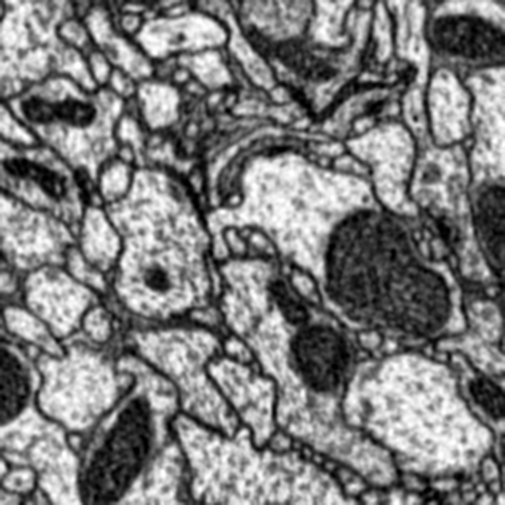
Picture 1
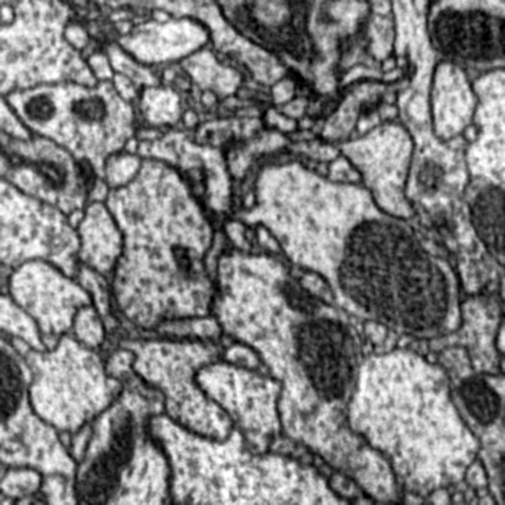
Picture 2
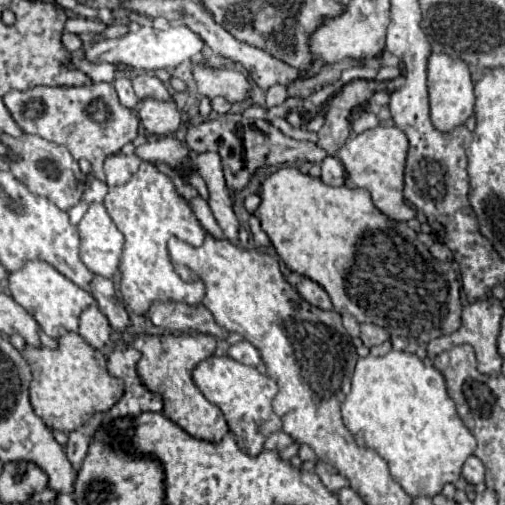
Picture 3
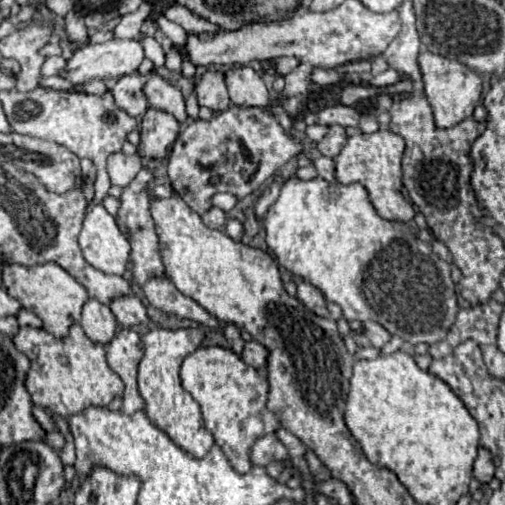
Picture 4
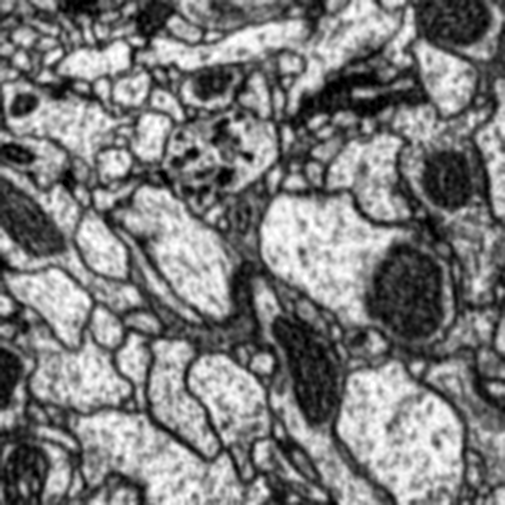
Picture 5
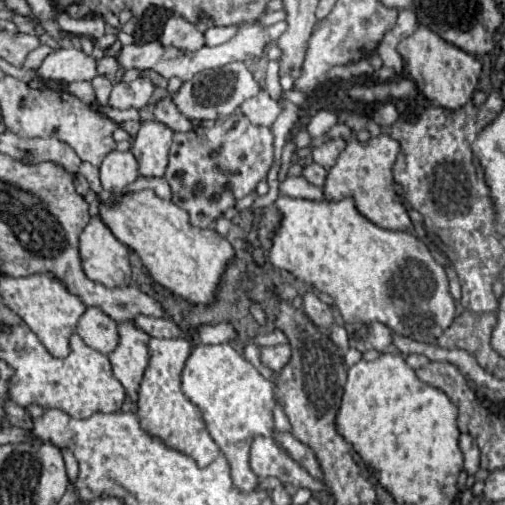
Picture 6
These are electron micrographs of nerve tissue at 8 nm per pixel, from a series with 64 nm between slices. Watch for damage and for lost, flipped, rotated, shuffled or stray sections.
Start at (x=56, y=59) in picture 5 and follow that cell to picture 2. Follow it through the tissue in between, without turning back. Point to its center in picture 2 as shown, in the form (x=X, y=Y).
(x=100, y=64)

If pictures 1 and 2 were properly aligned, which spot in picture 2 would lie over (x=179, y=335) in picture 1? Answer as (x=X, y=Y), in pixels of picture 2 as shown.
(x=171, y=348)

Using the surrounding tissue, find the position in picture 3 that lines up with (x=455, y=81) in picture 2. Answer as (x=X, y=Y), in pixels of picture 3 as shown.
(x=453, y=77)

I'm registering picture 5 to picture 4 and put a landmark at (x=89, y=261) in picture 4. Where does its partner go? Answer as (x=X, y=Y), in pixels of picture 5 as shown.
(x=89, y=264)

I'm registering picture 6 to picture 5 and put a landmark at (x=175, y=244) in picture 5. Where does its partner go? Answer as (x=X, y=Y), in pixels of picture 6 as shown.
(x=177, y=249)

